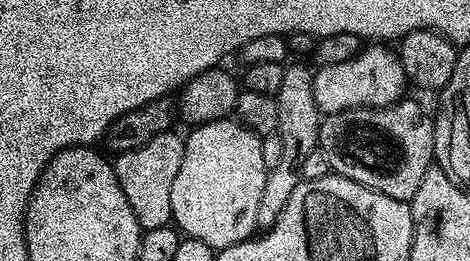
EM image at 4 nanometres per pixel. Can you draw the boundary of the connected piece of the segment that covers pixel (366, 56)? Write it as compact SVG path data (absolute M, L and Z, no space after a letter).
M369 45L361 49L352 59L345 59L342 63L332 62L322 66L313 76L313 93L317 102L317 110L329 117L336 117L342 113L352 112L352 107L361 107L357 109L380 109L393 104L402 98L407 80L405 70L401 64L398 52L396 50L388 51L385 45Z

